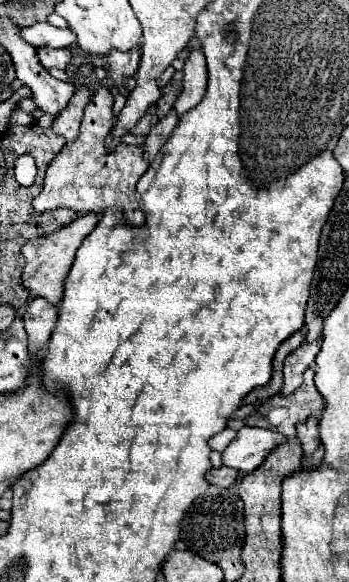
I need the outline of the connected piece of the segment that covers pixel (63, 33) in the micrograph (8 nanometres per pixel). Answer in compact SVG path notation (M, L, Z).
M36 23L32 27L22 27L20 35L30 45L38 47L70 47L76 43L76 37L70 29L56 29L50 23Z

